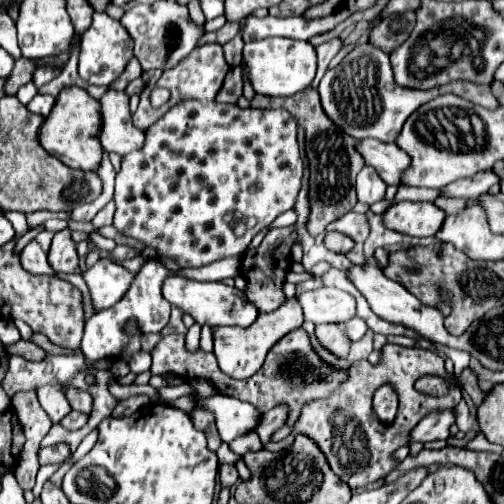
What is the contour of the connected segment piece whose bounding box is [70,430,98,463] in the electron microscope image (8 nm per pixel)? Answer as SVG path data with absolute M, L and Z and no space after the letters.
M94 430L94 432L90 432L82 442L80 442L80 446L78 446L78 450L72 454L70 457L73 463L77 462L82 458L82 456L86 456L88 452L90 452L90 448L96 444L96 440L98 440L98 432Z

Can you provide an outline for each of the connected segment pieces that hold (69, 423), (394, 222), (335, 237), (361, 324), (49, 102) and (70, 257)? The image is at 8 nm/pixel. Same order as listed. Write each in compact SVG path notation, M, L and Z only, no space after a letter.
M72 410L68 416L64 416L64 420L62 420L60 424L62 424L64 428L68 428L68 430L78 430L78 428L82 428L86 422L88 422L88 414Z
M398 202L384 212L384 224L390 230L408 236L434 236L444 222L444 210L434 202Z
M328 232L324 238L324 244L328 250L338 252L338 254L348 254L354 248L354 240L340 234L340 232Z
M354 318L354 320L348 320L348 322L346 322L346 334L348 334L348 338L350 338L352 342L360 340L360 338L364 336L364 332L366 332L366 322L364 322L364 320Z
M38 94L30 104L28 104L28 110L34 112L34 114L42 114L42 116L48 116L52 106L54 106L56 98L50 96L50 94Z
M64 228L54 234L48 250L48 262L56 272L74 272L78 268L76 242L72 240L70 228Z

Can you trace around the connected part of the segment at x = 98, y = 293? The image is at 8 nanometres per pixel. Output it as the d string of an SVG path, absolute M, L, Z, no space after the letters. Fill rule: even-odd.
M104 258L98 260L84 274L84 280L90 286L96 310L114 306L124 296L124 292L128 292L134 276L136 272L130 272L116 262L110 262Z

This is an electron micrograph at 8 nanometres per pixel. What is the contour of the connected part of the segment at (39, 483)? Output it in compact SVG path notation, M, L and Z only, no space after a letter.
M50 464L41 466L36 476L36 482L33 488L33 494L35 498L40 496L43 485L46 481L60 468L61 464Z

